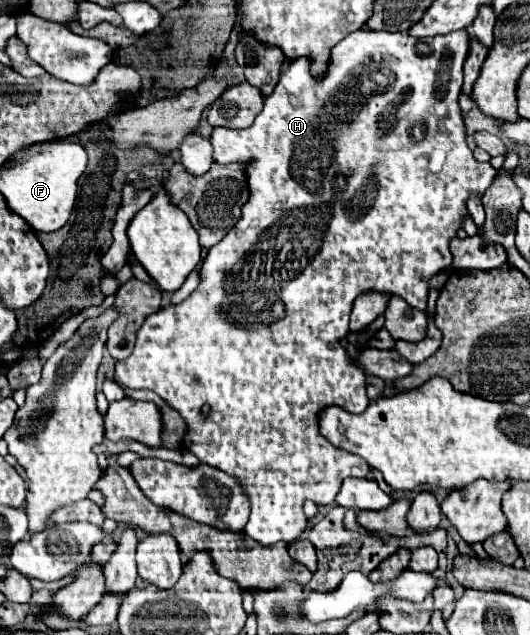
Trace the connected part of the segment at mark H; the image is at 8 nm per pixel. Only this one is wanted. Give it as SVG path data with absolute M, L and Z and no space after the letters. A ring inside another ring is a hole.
M357 29L349 33L343 41L339 41L331 49L331 57L327 69L321 77L311 75L311 59L291 59L283 63L279 83L275 91L265 97L265 107L257 115L255 123L249 129L225 129L215 127L211 135L213 159L227 163L245 163L247 165L247 183L251 197L243 205L243 215L235 223L235 227L219 241L219 245L211 247L201 265L201 281L197 289L181 303L167 305L159 313L147 317L137 333L137 343L127 357L127 361L115 363L115 377L119 383L129 389L151 389L161 399L165 399L183 419L187 431L183 435L183 449L193 453L201 463L217 467L227 475L235 477L243 485L243 493L251 503L251 517L245 525L245 533L263 545L273 545L277 541L295 541L301 531L307 527L307 517L303 513L303 501L311 499L315 503L335 503L335 495L345 477L367 477L369 465L357 455L351 455L343 449L333 447L317 429L317 413L323 407L339 405L349 413L363 413L369 405L369 397L365 391L365 373L355 369L347 351L341 347L341 339L349 331L349 315L353 301L359 293L377 289L387 291L391 295L403 297L411 307L425 311L427 305L427 279L451 265L449 239L455 237L461 227L461 219L467 215L465 201L469 193L483 193L487 185L491 185L497 171L489 163L475 161L471 149L465 143L465 125L461 117L461 109L457 97L463 85L463 61L469 51L469 33L465 29L453 31L447 35L423 37L415 39L407 33L389 33L389 31L369 31ZM337 115L347 115L345 121L337 119ZM203 405L209 405L209 415L203 415Z

